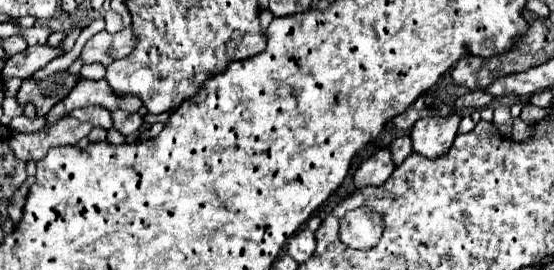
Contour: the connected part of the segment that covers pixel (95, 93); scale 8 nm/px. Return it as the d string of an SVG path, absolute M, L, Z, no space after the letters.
M83 78L67 98L63 98L57 106L53 106L53 110L47 114L47 124L57 122L67 112L71 112L75 108L89 106L89 104L103 106L111 112L113 110L137 112L143 106L143 102L137 96L115 96L115 92L111 90L111 86L107 84L105 78L97 80L97 82L91 82L91 80Z

